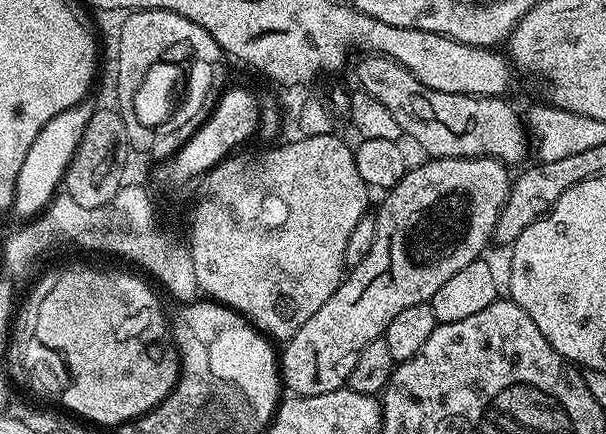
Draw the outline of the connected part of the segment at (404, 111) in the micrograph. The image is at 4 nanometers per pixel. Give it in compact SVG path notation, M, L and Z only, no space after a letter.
M366 54L357 63L357 79L360 90L387 107L388 112L398 121L403 136L411 137L426 152L426 156L434 159L499 159L506 165L514 165L525 154L530 154L531 140L522 116L505 97L479 97L478 95L452 95L439 93L435 89L427 89L399 61L386 55Z

